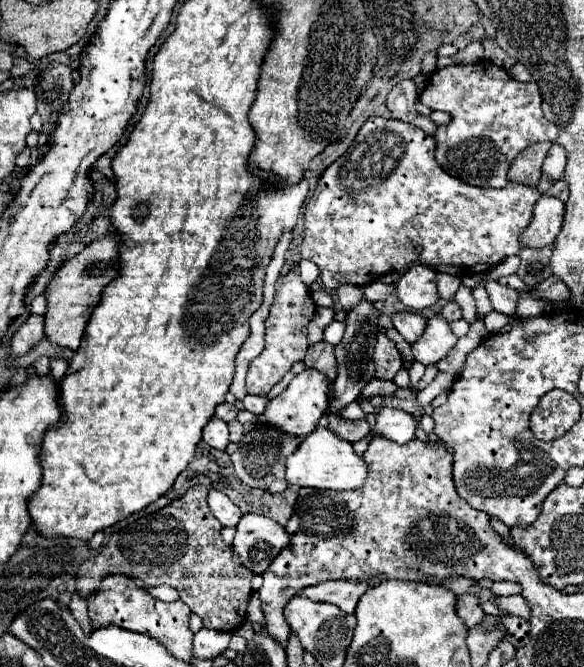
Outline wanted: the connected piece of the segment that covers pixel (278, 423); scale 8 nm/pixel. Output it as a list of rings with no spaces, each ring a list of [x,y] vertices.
[[[306,369],[300,375],[296,375],[278,397],[270,399],[270,403],[266,405],[266,411],[258,417],[256,425],[276,427],[278,431],[290,433],[294,437],[306,437],[308,433],[312,433],[316,429],[318,419],[326,413],[326,409],[328,409],[326,377],[322,373],[318,373],[316,369]]]

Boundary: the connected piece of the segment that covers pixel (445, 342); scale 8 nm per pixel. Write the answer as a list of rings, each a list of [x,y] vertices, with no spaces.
[[[434,315],[426,321],[426,329],[422,337],[412,345],[412,353],[416,361],[424,365],[436,365],[452,351],[456,341],[458,337],[452,333],[450,325],[442,321],[440,315]]]

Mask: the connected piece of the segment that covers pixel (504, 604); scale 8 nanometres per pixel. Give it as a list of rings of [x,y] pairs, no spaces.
[[[510,595],[510,597],[498,597],[496,599],[496,607],[506,611],[506,613],[512,613],[512,615],[518,615],[526,621],[530,621],[530,607],[526,605],[526,599],[522,595]]]

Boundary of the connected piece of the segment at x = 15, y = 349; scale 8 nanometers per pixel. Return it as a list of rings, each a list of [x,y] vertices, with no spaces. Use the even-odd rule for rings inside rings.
[[[30,315],[24,325],[16,331],[12,337],[12,355],[24,355],[28,353],[34,345],[38,345],[44,339],[44,317],[42,315]]]

